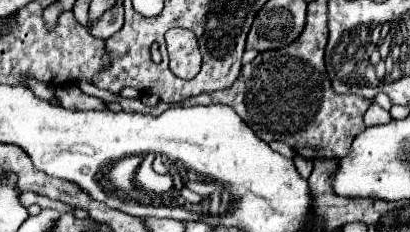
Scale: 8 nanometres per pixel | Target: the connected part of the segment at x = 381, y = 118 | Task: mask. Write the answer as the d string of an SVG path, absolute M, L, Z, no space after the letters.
M373 103L369 107L369 111L365 113L365 125L367 127L373 127L373 125L383 125L383 123L389 123L391 121L391 115L389 111L381 109L377 103Z

